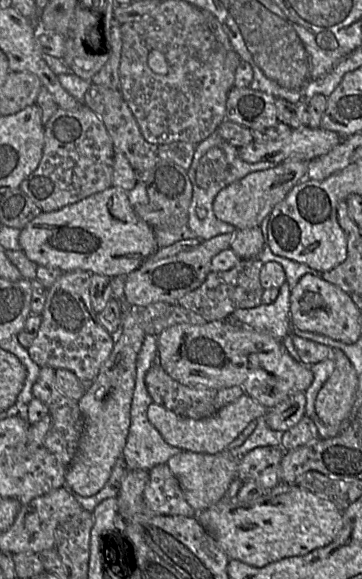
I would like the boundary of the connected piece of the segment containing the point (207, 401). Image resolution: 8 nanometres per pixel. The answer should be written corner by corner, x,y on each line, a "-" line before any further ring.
158,353
157,359
152,363
145,381
153,403
173,411
181,417
195,420
204,419
214,415
220,409
235,402
244,394
244,390
241,386
215,389
183,385
171,378
162,368
158,360

